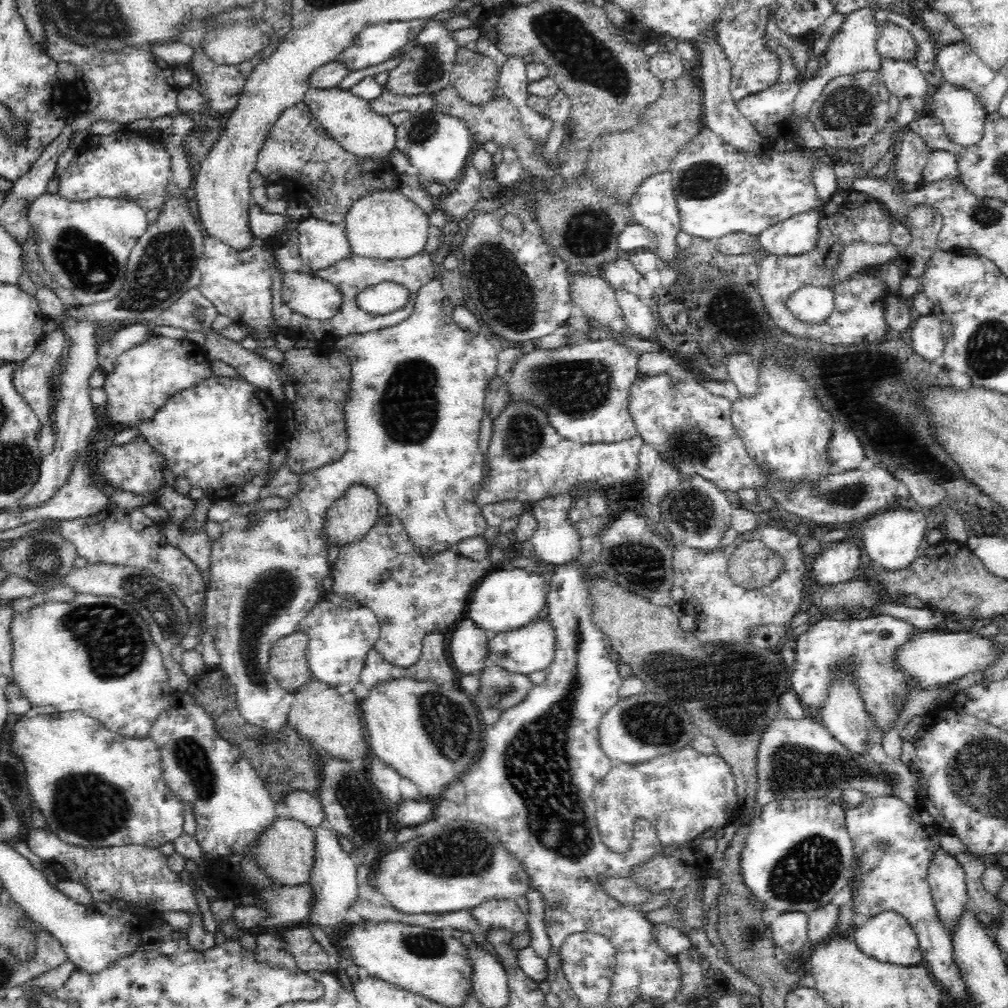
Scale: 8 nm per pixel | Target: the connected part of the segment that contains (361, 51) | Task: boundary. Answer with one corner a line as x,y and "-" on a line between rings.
380,20
380,22
368,22
360,28
360,32
352,38
352,42
334,58
334,62
338,62
344,66
348,73
357,70
375,66
385,60
393,58
394,52
401,49
410,38
409,21
403,20

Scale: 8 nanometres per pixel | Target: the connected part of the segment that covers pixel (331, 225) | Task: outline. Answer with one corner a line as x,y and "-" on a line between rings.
308,216
299,221
299,253
304,265
319,270
351,254
344,223

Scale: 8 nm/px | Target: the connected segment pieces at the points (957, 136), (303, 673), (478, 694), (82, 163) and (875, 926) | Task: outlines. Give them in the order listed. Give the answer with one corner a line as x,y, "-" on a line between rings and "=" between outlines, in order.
948,81
941,83
939,86
931,87
928,96
926,96
926,114
940,121
940,128
944,135
950,139
950,142
969,147
982,140
985,133
986,114
988,114
978,97
968,89
950,84
=
296,631
280,638
272,647
269,669
284,689
297,690
304,683
314,680
307,659
309,636
=
485,666
475,674
478,686
468,693
468,698
479,711
510,710
523,703
535,685
528,674
512,673
500,667
=
124,128
111,135
91,134
59,176
57,192
71,201
108,197
136,202
145,211
159,209
168,194
165,187
170,174
170,157
164,145
152,144
143,133
=
882,910
882,912
860,921
854,934
860,948
868,956
873,956
880,962
890,962
900,967
927,964
927,960
921,953
919,938
914,927
903,914
895,910

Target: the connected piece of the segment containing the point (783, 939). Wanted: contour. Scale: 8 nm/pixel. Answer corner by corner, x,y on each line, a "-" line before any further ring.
805,910
779,912
771,922
771,937
775,940
779,953
796,955
809,940
809,913

